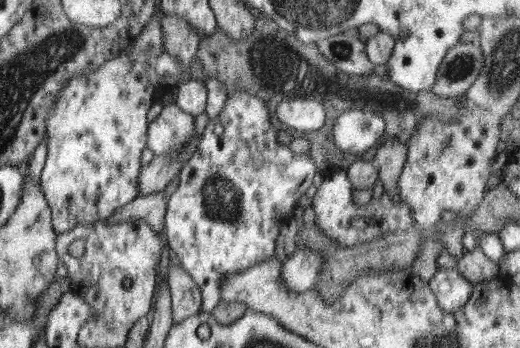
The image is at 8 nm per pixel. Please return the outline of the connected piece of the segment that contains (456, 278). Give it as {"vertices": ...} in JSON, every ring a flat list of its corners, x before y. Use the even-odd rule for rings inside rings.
{"vertices":[[439,268,430,278,430,289,438,299,438,305,444,311,461,309,472,297,474,286,465,279,457,268]]}

